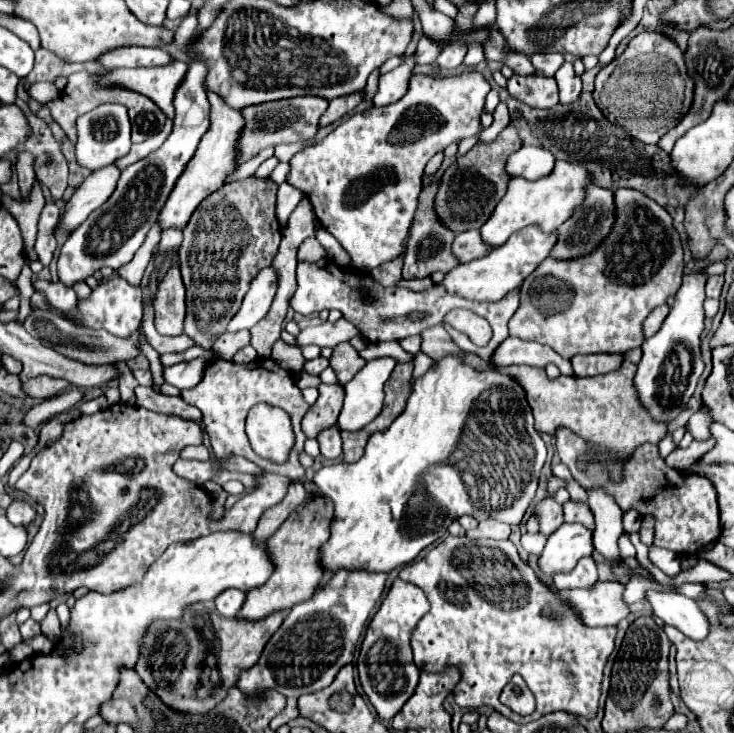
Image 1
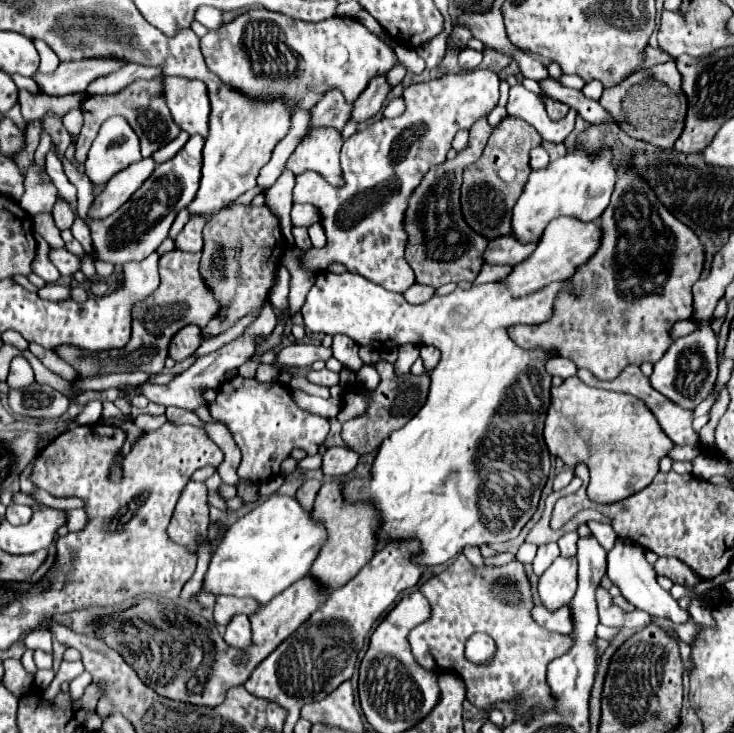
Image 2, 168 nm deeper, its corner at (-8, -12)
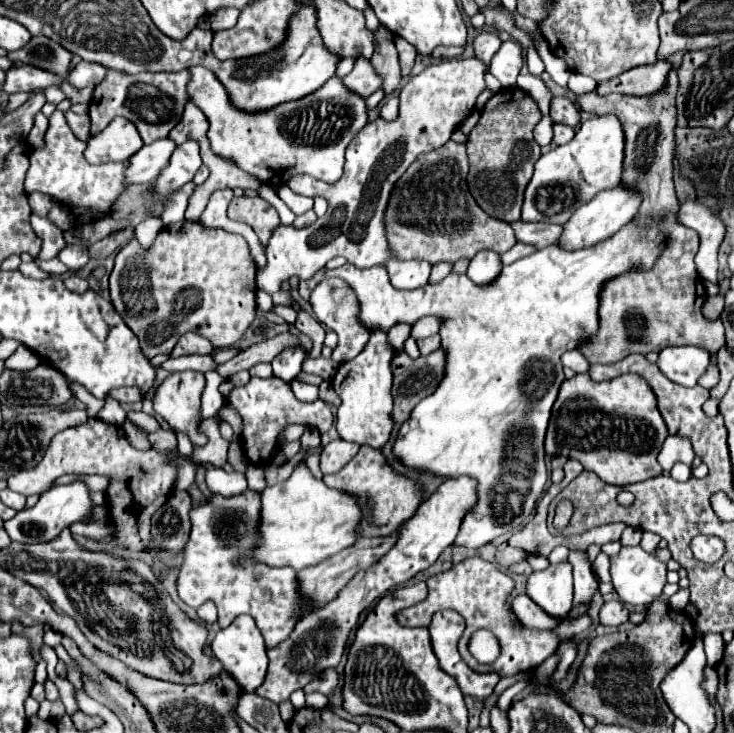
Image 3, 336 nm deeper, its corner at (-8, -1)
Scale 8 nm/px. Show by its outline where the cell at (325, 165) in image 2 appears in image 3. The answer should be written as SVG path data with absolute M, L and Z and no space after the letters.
M199 65L191 67L189 73L187 101L195 101L209 119L207 137L213 153L233 159L237 167L255 175L263 183L269 181L281 185L297 173L307 173L327 183L339 181L343 175L345 147L367 123L365 101L351 93L337 77L299 101L283 103L265 113L243 113L229 103L227 91L209 69Z

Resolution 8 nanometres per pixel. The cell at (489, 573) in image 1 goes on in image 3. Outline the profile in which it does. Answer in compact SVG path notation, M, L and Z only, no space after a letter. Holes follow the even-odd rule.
M467 557L461 563L457 563L455 567L451 567L449 571L443 571L443 573L427 579L427 587L429 587L427 599L415 607L403 609L403 613L397 615L399 623L407 625L407 627L429 627L433 613L437 613L439 609L455 609L457 613L461 613L461 617L467 623L465 633L461 637L459 653L461 653L463 661L477 673L489 673L493 669L495 673L499 673L499 677L517 675L519 671L527 671L527 669L533 669L539 663L543 663L547 657L551 657L555 653L557 645L561 643L555 629L539 631L539 629L527 629L519 623L515 613L511 611L511 605L507 603L507 597L511 595L515 581L507 573L499 571L497 565L483 561L481 557ZM483 627L491 629L501 643L501 655L497 657L493 667L477 663L471 657L471 653L467 651L471 633L477 629L483 629Z

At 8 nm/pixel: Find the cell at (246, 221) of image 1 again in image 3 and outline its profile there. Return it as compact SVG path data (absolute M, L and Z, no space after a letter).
M247 195L233 197L227 209L227 217L251 225L263 247L267 247L273 229L281 223L273 205L269 205L261 197L247 197Z

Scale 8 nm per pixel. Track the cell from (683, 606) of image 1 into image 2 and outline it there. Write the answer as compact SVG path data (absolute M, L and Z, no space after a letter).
M617 538L617 544L615 548L607 554L607 576L609 580L613 582L613 586L617 586L623 594L623 598L633 604L635 608L639 610L645 610L649 612L651 616L663 616L663 618L669 618L677 624L683 624L689 620L689 614L685 610L679 608L677 600L671 596L671 592L663 590L661 584L657 582L657 572L655 568L645 560L645 554L643 554L643 548L639 546L633 546L631 540L623 540L623 538Z

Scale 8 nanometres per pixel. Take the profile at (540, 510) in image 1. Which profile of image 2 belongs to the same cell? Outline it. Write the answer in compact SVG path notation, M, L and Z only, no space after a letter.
M569 532L569 534L565 534L565 536L557 542L559 548L561 548L561 556L565 556L565 558L573 558L573 556L577 554L577 540L579 540L577 532Z

